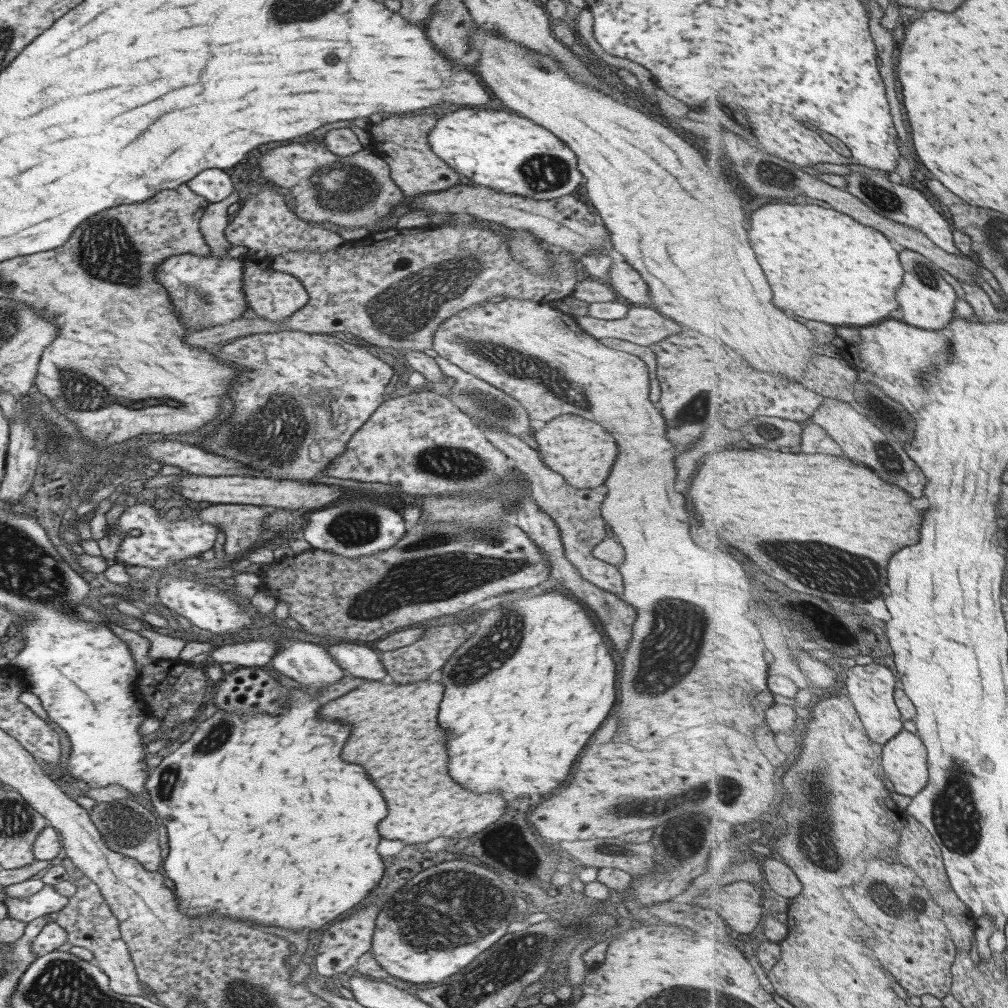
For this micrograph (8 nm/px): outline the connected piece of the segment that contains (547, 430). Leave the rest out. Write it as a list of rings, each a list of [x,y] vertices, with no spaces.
[[[563,414],[548,420],[543,428],[531,430],[530,434],[538,446],[538,454],[543,464],[560,474],[569,486],[576,489],[588,489],[603,484],[617,454],[613,438],[603,432],[601,426],[573,414]]]

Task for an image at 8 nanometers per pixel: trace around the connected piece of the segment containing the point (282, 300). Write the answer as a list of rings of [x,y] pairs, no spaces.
[[[249,257],[243,258],[242,287],[246,294],[247,308],[265,320],[281,322],[299,310],[307,301],[308,294],[303,285],[289,273],[275,270],[263,271],[264,264],[252,261]]]

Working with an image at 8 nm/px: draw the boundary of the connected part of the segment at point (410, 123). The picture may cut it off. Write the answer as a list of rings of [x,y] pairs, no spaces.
[[[421,114],[421,116],[389,116],[381,124],[367,124],[366,132],[371,138],[371,150],[387,162],[389,176],[405,197],[422,193],[443,191],[451,186],[455,187],[464,179],[449,168],[440,158],[431,152],[427,142],[429,130],[433,128],[435,118]]]

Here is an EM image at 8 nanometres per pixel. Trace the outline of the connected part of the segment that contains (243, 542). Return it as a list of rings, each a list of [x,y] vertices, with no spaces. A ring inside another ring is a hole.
[[[241,503],[214,504],[201,508],[196,517],[223,531],[225,555],[249,549],[263,532],[262,524],[269,510]]]

